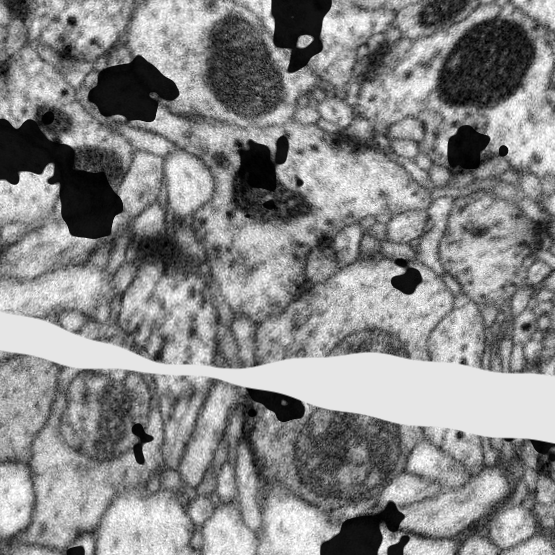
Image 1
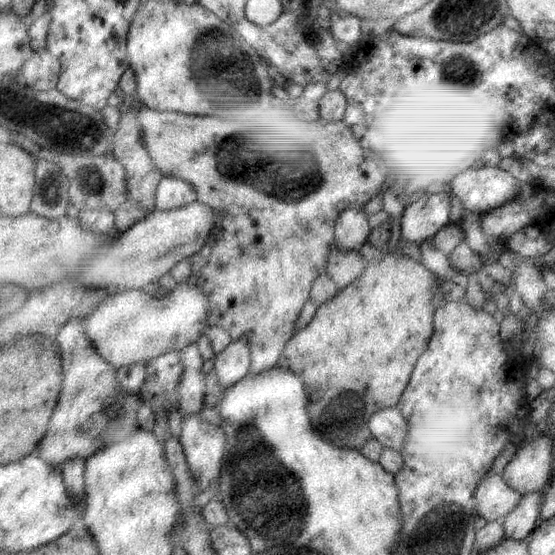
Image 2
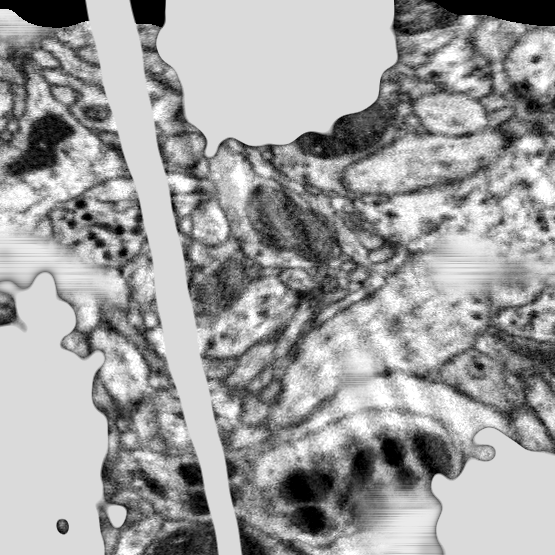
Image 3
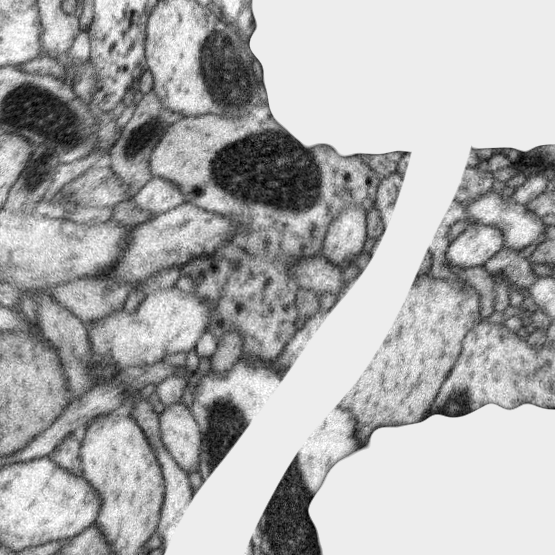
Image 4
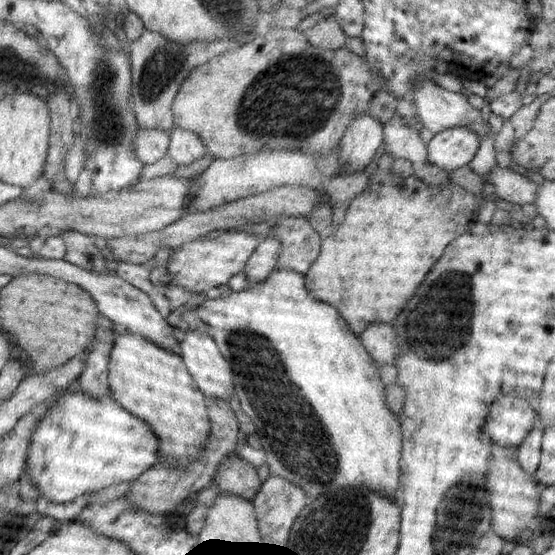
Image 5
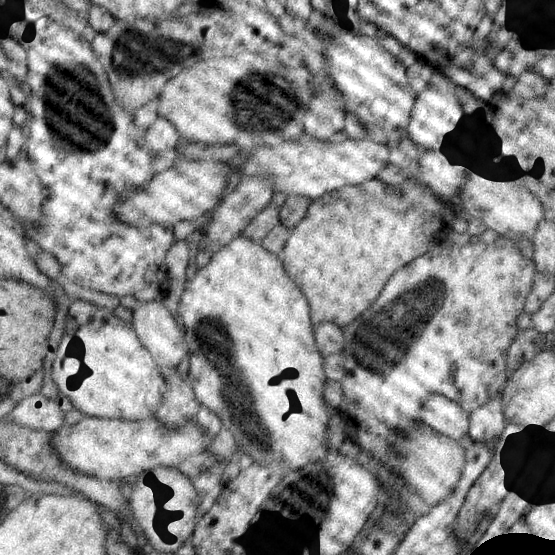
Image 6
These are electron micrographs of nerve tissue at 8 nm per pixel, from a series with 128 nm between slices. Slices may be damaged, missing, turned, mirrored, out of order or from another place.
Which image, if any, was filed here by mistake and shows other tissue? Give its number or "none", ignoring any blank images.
3

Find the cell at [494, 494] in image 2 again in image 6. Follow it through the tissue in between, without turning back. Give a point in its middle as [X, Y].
[439, 413]

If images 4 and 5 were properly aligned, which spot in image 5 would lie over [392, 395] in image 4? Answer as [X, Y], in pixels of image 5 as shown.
[372, 293]

